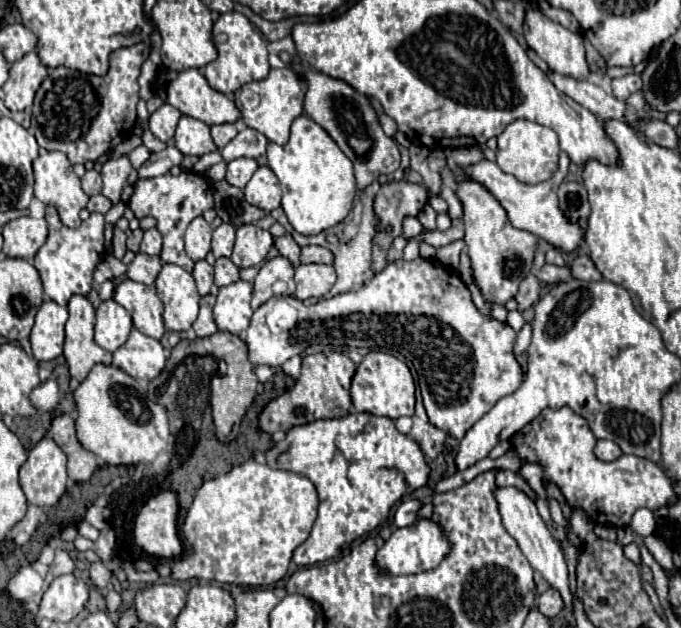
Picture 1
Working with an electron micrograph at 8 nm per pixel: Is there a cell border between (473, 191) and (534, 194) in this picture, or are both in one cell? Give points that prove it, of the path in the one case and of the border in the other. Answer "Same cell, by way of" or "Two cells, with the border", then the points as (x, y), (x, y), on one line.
Two cells, with the border (476, 164), (471, 164), (465, 168), (466, 175), (470, 179), (482, 183), (498, 199), (500, 205), (506, 210), (510, 221)

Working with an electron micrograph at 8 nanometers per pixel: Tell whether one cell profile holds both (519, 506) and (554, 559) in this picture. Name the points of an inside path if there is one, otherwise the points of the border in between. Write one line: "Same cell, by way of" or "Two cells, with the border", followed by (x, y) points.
Same cell, by way of (544, 540)

